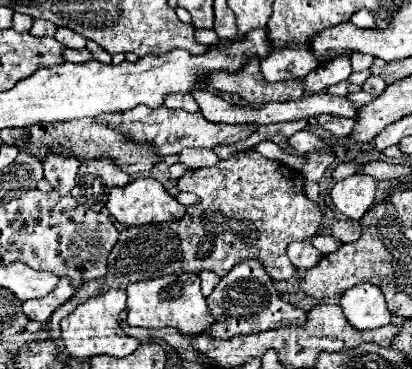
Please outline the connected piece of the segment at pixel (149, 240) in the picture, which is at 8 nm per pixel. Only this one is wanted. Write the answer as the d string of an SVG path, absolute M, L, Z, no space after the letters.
M252 149L236 153L232 159L220 161L214 167L188 171L178 181L178 189L198 195L200 203L188 207L180 221L124 229L108 257L106 277L86 281L80 291L50 317L50 337L60 337L60 321L86 299L108 289L126 289L144 279L182 273L198 275L200 271L214 271L218 277L224 277L234 265L250 257L258 259L274 281L288 281L296 273L296 267L292 267L286 247L292 241L310 241L322 223L320 207L304 195L302 173L280 161L266 159Z

